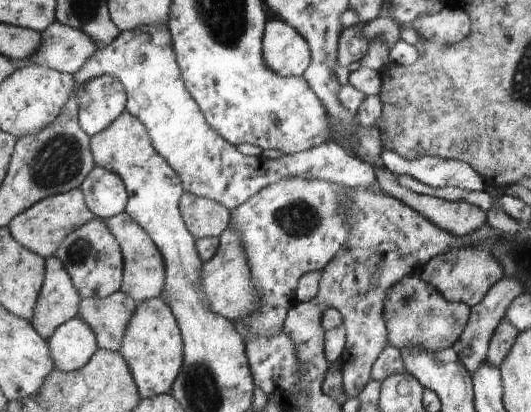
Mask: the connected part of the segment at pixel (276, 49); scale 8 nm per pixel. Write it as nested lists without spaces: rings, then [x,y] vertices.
[[[274,19],[264,35],[264,59],[282,77],[301,77],[312,63],[311,46],[292,25]]]

